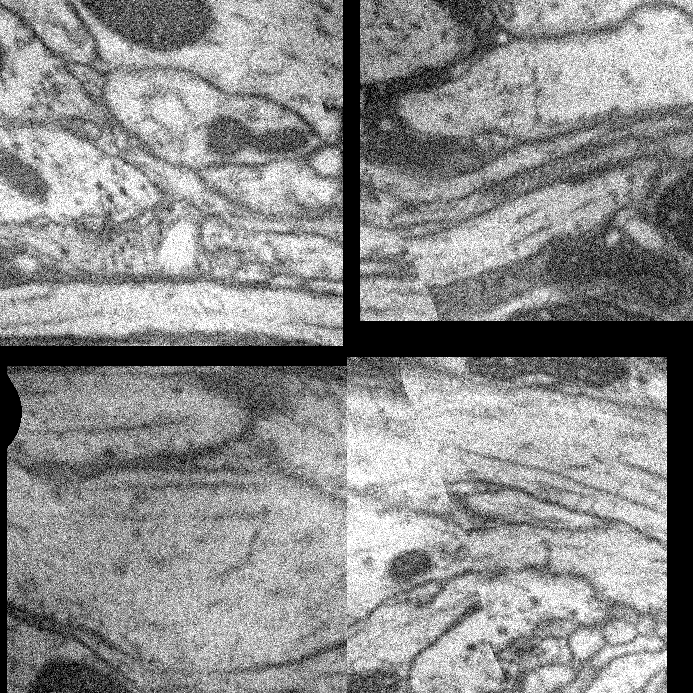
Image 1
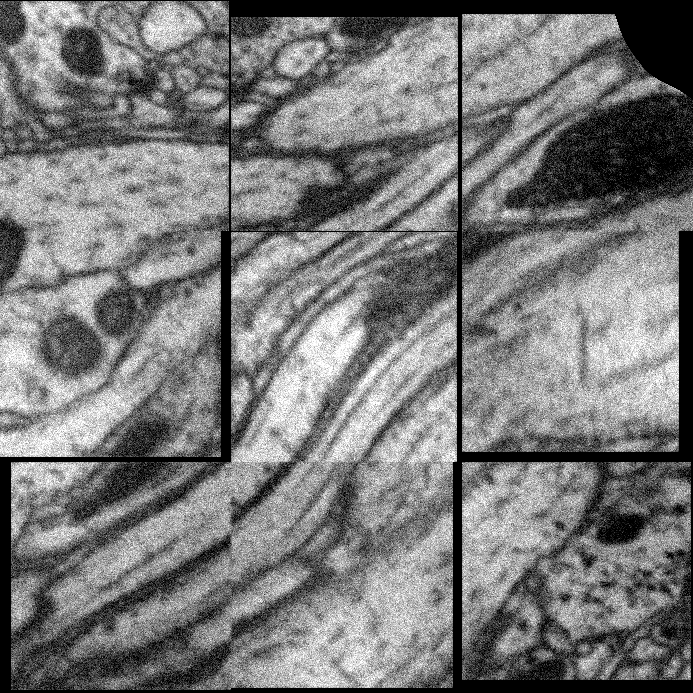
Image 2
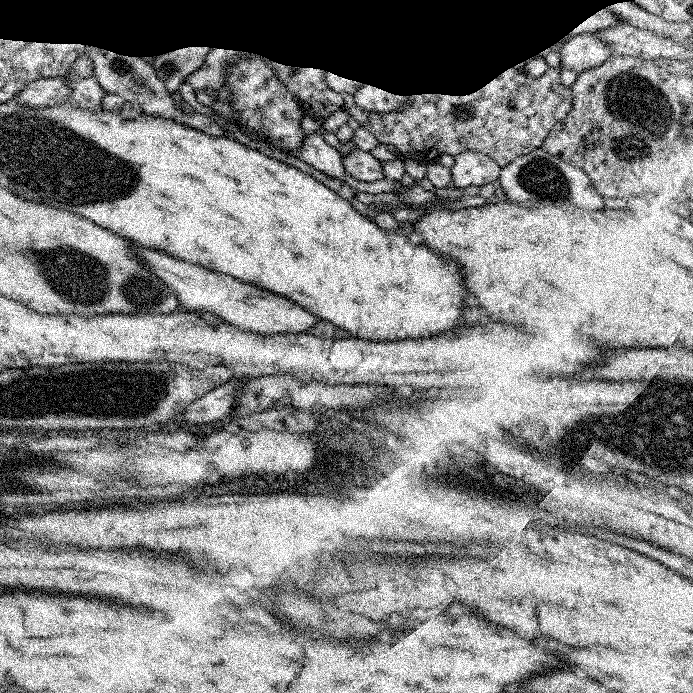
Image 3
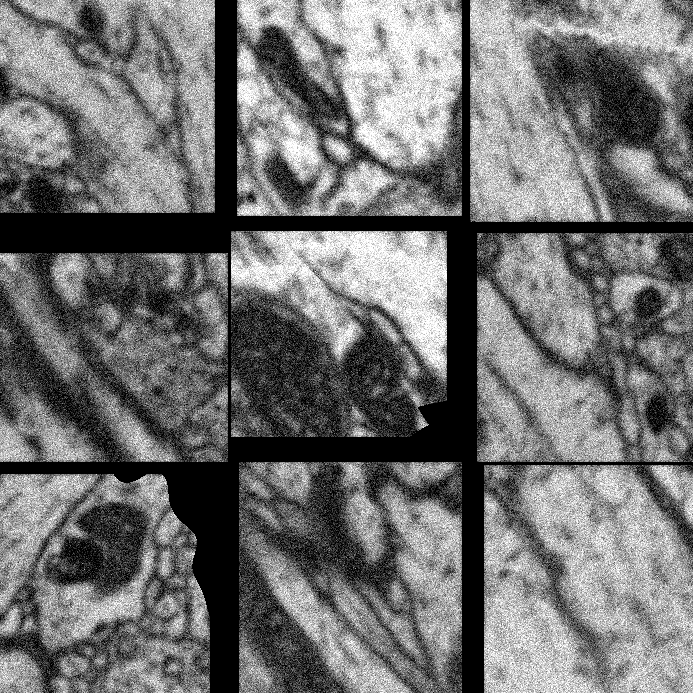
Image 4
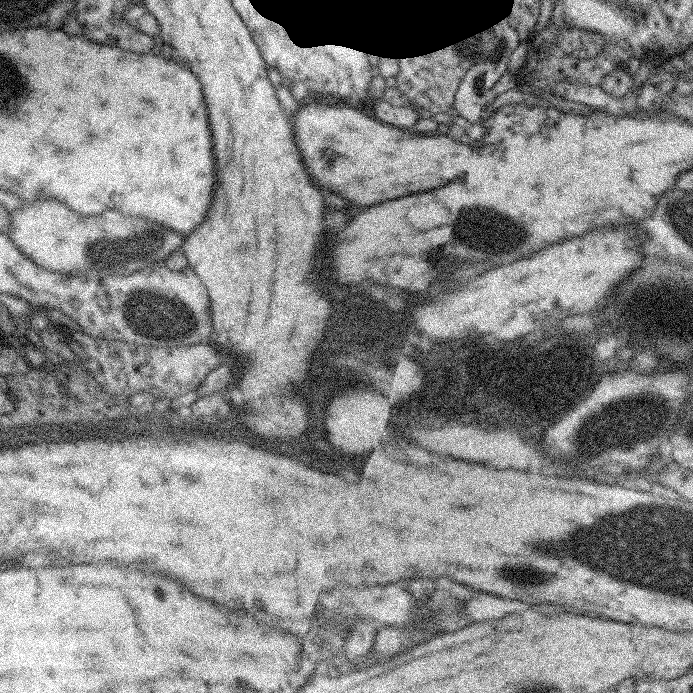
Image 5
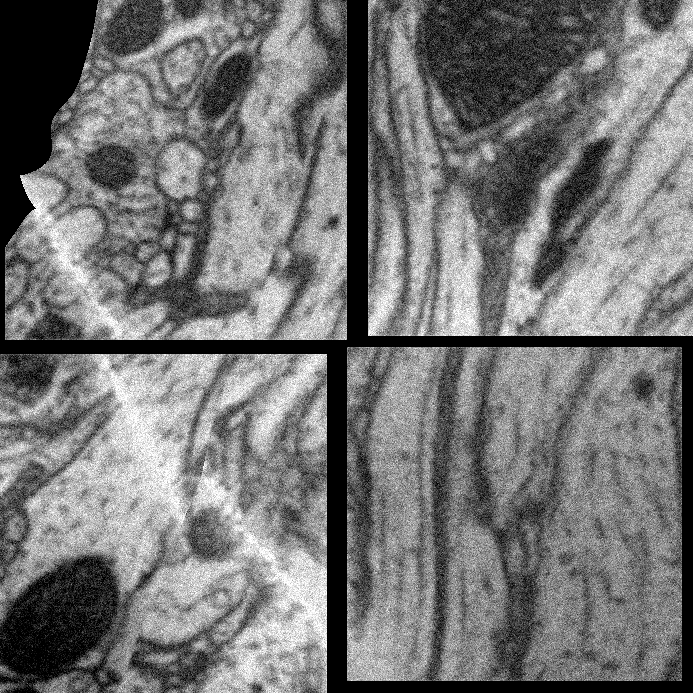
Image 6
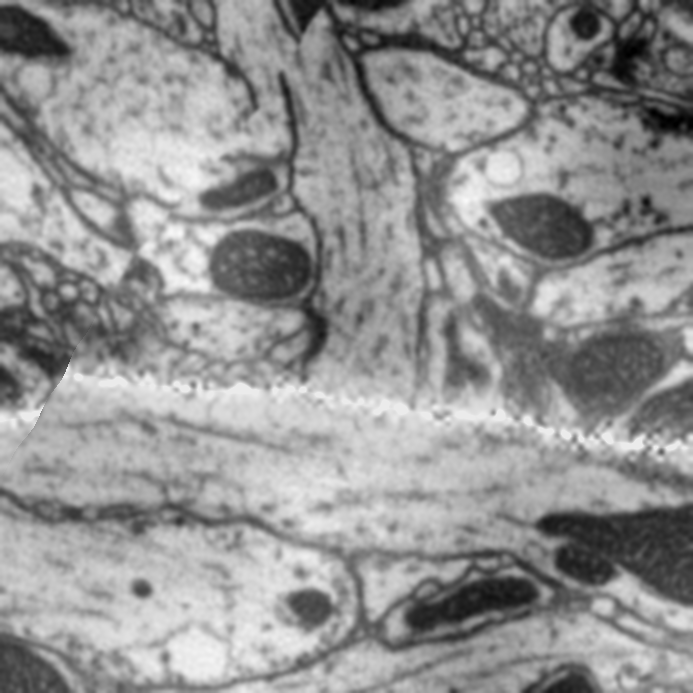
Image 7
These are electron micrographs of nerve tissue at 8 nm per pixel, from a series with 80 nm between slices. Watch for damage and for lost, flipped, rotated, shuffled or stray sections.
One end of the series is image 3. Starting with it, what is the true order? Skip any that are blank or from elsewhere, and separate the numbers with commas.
3, 2, 6, 1, 4, 5, 7

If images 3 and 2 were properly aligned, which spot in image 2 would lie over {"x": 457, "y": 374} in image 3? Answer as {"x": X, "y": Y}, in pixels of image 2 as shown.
{"x": 430, "y": 185}

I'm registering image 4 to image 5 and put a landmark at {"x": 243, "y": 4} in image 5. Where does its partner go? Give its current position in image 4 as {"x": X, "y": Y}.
{"x": 57, "y": 542}

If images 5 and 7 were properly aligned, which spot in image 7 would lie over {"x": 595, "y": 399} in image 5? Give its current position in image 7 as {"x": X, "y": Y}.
{"x": 664, "y": 390}

